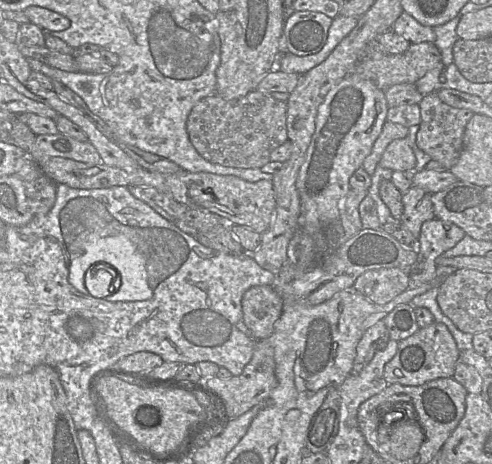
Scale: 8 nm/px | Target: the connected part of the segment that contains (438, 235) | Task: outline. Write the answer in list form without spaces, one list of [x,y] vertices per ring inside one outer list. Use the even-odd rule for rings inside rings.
[[[439,219],[425,221],[416,242],[417,260],[410,269],[408,287],[436,279],[436,259],[453,248],[466,233],[458,226]]]

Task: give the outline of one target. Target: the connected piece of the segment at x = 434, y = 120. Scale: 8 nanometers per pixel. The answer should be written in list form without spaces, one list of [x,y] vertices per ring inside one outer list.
[[[436,92],[425,95],[418,105],[421,122],[416,136],[416,145],[432,160],[439,162],[444,169],[450,170],[460,157],[465,127],[475,113],[468,109],[454,108],[445,104]]]

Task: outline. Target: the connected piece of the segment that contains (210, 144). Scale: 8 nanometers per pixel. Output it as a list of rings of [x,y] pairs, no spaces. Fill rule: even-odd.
[[[255,89],[241,98],[229,101],[216,94],[199,100],[190,111],[186,122],[186,130],[192,145],[209,162],[234,168],[260,169],[271,161],[270,153],[287,140],[286,102],[275,99],[271,94]]]

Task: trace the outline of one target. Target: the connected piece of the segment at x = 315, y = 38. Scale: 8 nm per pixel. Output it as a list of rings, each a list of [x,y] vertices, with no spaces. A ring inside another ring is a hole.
[[[295,11],[285,20],[283,34],[288,53],[307,56],[324,46],[332,18],[321,12]]]

